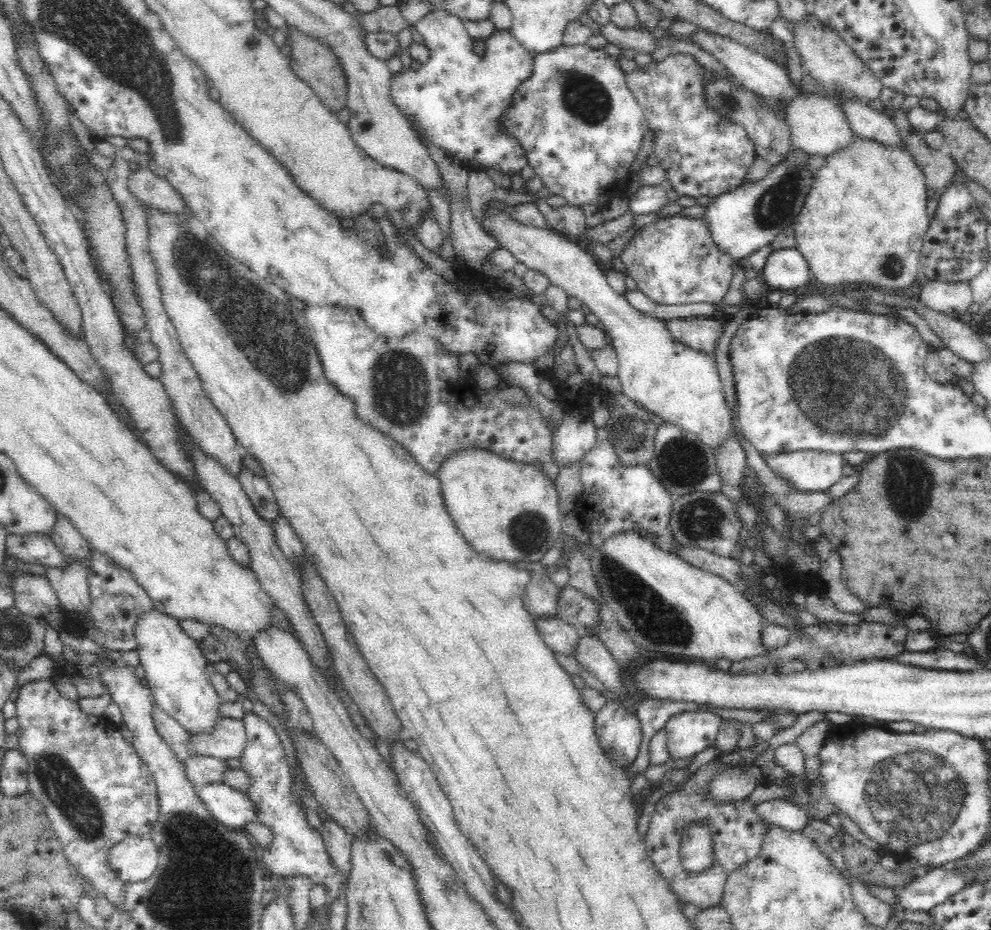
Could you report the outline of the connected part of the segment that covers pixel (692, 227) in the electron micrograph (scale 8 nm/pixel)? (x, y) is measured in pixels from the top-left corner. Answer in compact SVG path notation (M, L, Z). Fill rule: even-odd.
M684 214L660 218L638 229L621 253L620 260L626 267L625 275L631 276L637 289L659 305L718 304L726 296L732 282L735 261L717 248L704 218L690 218Z

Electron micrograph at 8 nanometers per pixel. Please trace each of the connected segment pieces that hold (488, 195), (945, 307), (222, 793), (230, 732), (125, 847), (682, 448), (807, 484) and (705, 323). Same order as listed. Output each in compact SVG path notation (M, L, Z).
M477 170L468 173L467 192L469 196L468 207L470 207L477 222L481 222L483 211L492 200L500 202L500 204L508 204L512 208L518 204L534 203L540 198L550 196L546 188L535 194L531 192L519 194L511 189L497 188L486 171L480 172Z
M969 281L926 282L919 299L926 309L948 314L956 319L974 310L973 292Z
M222 783L202 785L199 798L213 818L233 830L242 830L257 818L257 808L246 792Z
M220 717L212 734L202 733L190 737L190 749L196 755L213 756L220 760L238 758L246 748L247 735L243 720Z
M150 836L126 837L109 850L109 865L125 884L146 882L158 868L160 853Z
M664 423L657 427L653 458L647 465L675 501L690 493L721 492L722 477L715 460L712 449L698 440L694 433L687 433L674 424Z
M815 450L761 454L770 471L800 491L826 491L842 476L842 453Z
M689 316L670 319L665 321L665 325L670 335L676 340L694 350L701 350L714 357L716 338L720 336L725 322L720 322L715 317Z

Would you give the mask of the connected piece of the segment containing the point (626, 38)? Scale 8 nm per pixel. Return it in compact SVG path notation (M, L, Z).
M614 23L601 26L601 34L609 43L618 45L622 49L637 50L638 53L651 55L656 47L659 47L659 40L652 33L644 29L622 28Z

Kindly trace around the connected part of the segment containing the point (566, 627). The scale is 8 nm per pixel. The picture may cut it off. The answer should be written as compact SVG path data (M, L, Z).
M559 617L535 620L542 641L554 652L574 657L582 633Z

